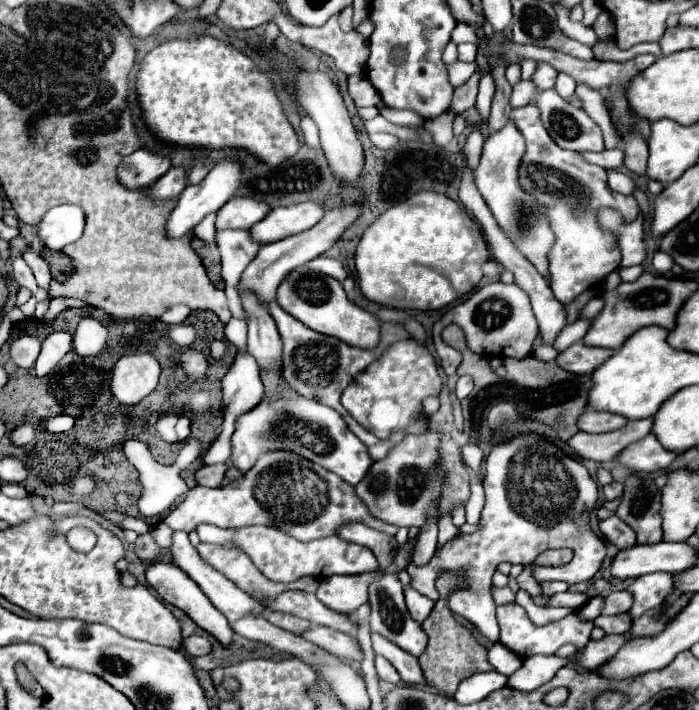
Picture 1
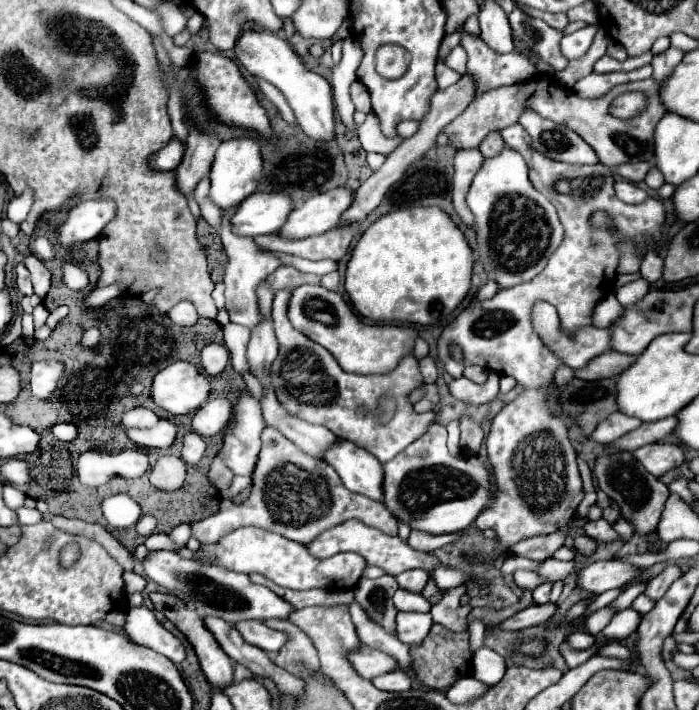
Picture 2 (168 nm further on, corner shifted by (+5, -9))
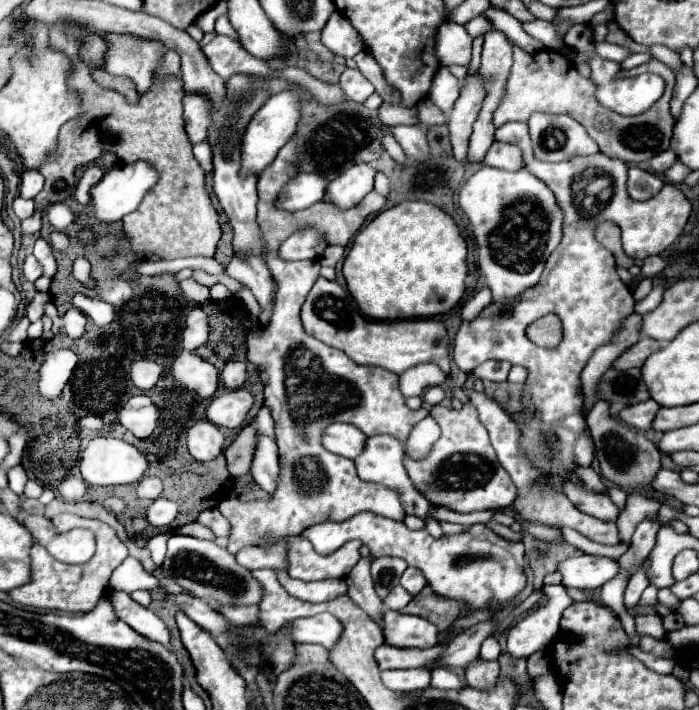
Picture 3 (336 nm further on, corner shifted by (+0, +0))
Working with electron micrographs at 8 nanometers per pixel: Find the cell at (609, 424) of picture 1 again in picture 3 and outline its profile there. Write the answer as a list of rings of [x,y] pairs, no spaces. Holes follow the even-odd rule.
[[[648,399],[644,403],[638,403],[638,405],[632,405],[632,407],[626,407],[622,413],[620,413],[620,419],[640,431],[648,431],[652,427],[652,421],[658,413],[660,405],[654,401],[654,399]]]

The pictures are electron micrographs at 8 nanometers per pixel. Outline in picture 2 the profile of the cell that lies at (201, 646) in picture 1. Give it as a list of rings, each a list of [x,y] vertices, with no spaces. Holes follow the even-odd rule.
[[[135,606],[127,610],[125,616],[125,628],[123,632],[137,644],[147,646],[175,664],[181,664],[185,660],[185,646],[175,638],[169,630],[165,630],[153,616],[153,612],[147,606]]]

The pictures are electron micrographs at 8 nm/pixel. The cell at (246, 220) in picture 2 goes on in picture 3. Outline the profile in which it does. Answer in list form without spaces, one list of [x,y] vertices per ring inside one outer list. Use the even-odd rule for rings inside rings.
[[[300,173],[286,185],[278,197],[278,207],[286,211],[306,209],[326,197],[328,181],[318,177],[318,173]]]

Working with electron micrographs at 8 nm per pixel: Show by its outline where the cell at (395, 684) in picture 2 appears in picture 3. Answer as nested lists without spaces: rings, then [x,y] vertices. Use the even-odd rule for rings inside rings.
[[[392,669],[382,671],[382,683],[396,693],[412,693],[430,685],[430,671],[426,669]]]

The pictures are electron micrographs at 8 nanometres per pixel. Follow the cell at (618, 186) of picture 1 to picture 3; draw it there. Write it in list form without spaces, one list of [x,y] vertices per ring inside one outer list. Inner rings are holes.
[[[640,167],[628,169],[628,195],[634,201],[644,201],[654,197],[662,189],[662,185],[664,181],[650,171],[644,171]]]

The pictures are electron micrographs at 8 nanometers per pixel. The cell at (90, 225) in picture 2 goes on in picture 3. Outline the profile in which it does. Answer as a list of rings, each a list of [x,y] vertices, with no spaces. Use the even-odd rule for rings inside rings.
[[[136,161],[136,163],[130,163],[130,165],[126,165],[126,163],[114,165],[102,177],[102,181],[92,189],[94,217],[104,221],[104,223],[120,221],[124,215],[128,215],[130,211],[134,211],[142,203],[142,197],[146,197],[146,193],[150,193],[150,189],[156,183],[158,183],[158,171],[146,161]]]

